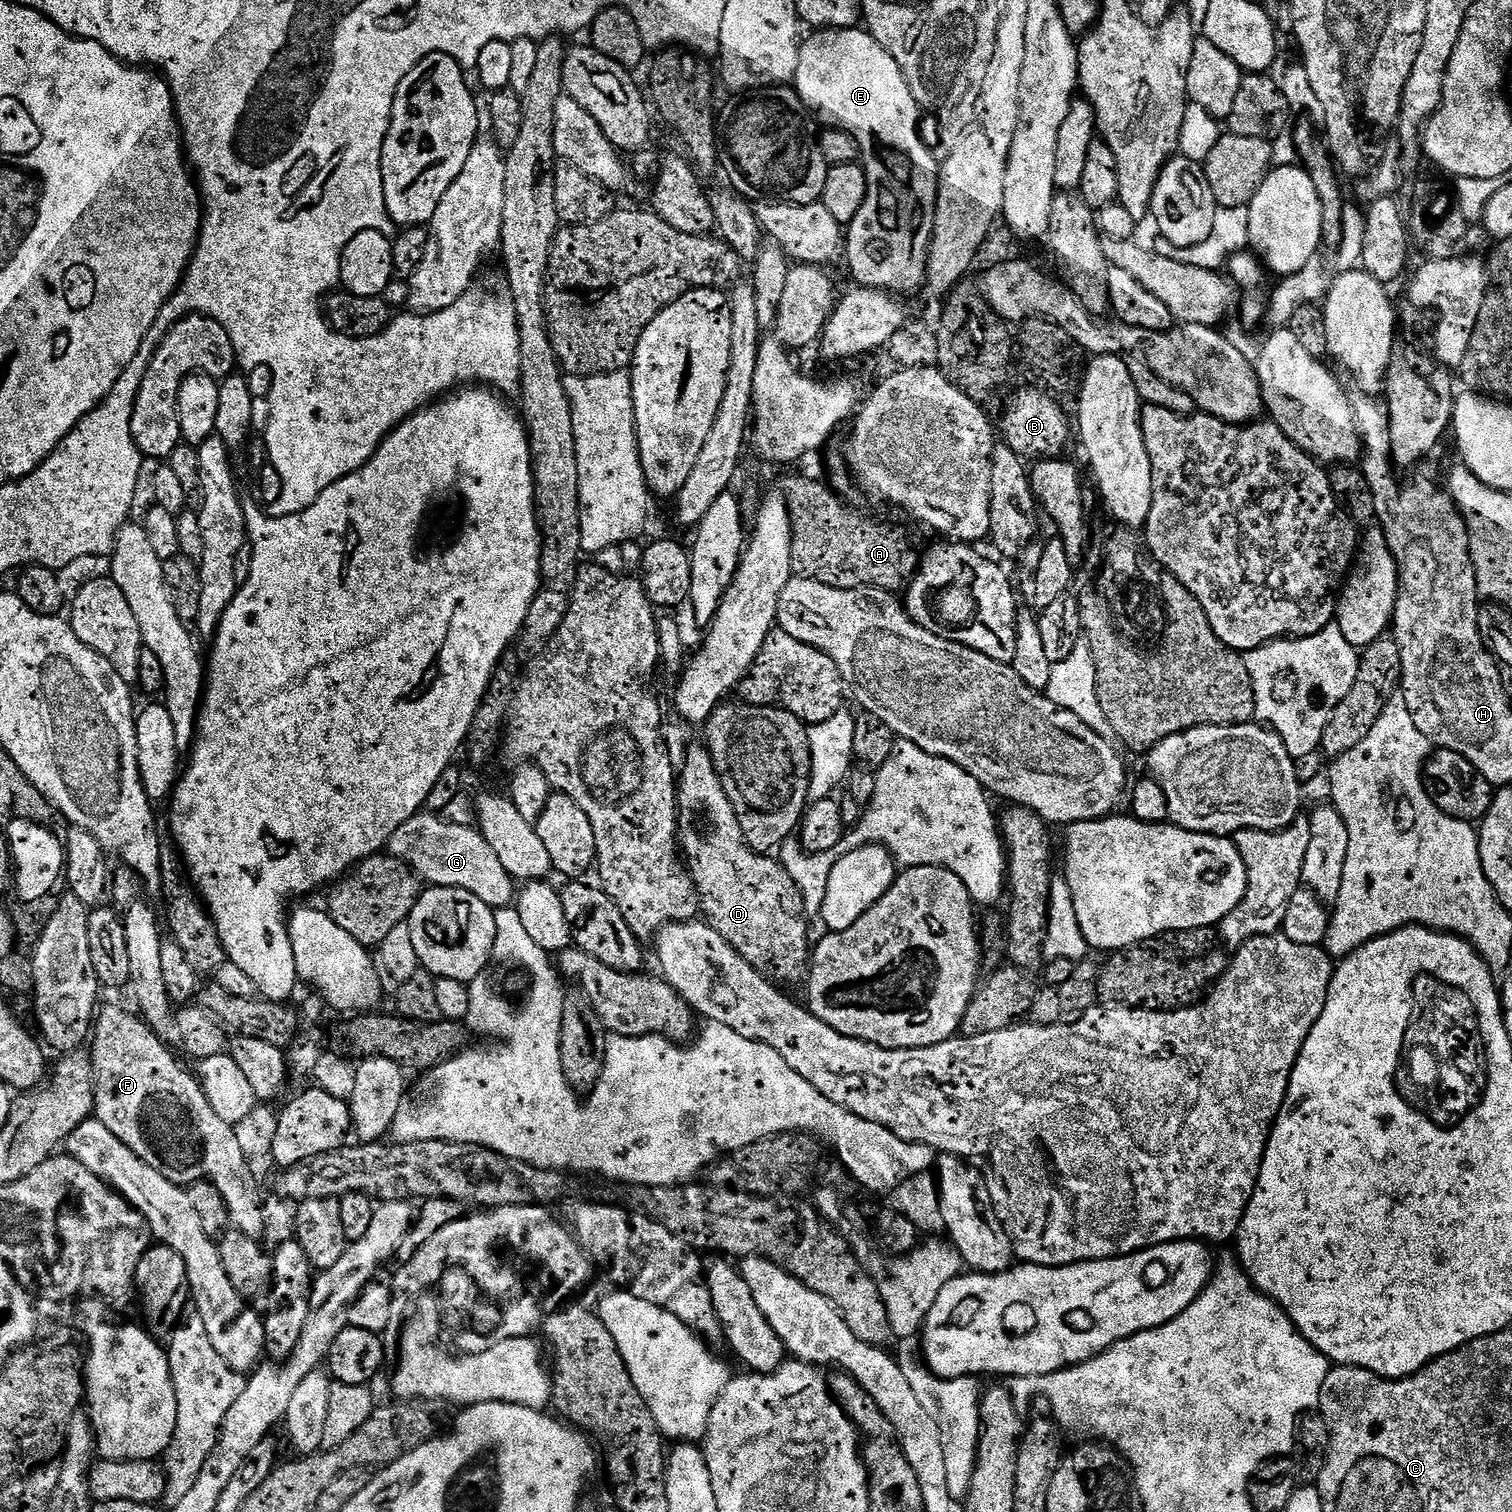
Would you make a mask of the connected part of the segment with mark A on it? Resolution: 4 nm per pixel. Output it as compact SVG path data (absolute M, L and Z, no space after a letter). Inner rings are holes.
M792 480L782 488L792 519L795 575L801 580L817 580L835 588L903 589L918 568L915 554L908 552L903 530L855 512L825 484L816 480Z

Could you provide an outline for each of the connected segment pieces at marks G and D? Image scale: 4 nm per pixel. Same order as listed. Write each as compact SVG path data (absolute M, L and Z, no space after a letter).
M421 810L393 834L386 848L396 859L404 861L421 881L438 888L470 890L493 910L507 908L517 899L518 884L498 862L498 854L475 827L451 824L443 815Z
M706 747L703 752L687 752L684 767L678 776L678 788L684 791L688 802L695 802L696 792L709 792L709 796L700 796L696 800L700 812L691 806L681 807L678 812L678 836L682 841L682 854L690 865L690 875L696 884L696 891L702 897L703 915L707 923L718 930L718 934L722 934L722 938L726 938L726 942L730 942L730 946L734 946L734 950L742 954L746 962L750 962L750 966L754 966L754 970L769 980L781 985L792 984L795 980L803 981L810 971L809 913L806 911L804 894L796 884L795 875L779 859L772 857L771 860L768 856L760 856L764 854L744 839L739 815L735 811L728 812L728 792L716 773L717 761L711 752L704 756L707 751Z

